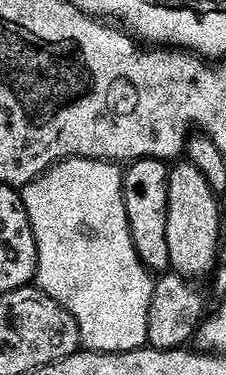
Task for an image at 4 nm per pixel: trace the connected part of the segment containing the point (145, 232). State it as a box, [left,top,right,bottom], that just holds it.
[123,158,171,272]

